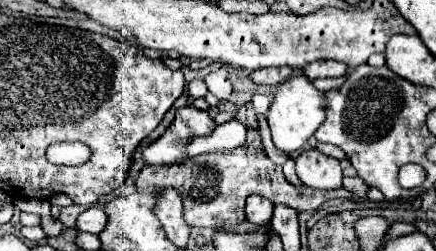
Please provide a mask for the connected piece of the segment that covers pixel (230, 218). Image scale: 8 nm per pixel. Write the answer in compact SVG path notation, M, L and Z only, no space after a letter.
M247 130L247 146L235 150L223 150L213 154L201 154L189 158L181 166L141 168L135 184L138 193L152 193L154 190L173 188L183 198L183 218L189 226L207 226L207 228L235 228L245 222L245 200L251 194L269 198L273 204L285 204L295 210L317 210L329 198L347 198L351 196L343 188L337 192L323 192L315 188L295 188L289 182L285 184L285 176L281 166L275 166L263 152L261 136L257 130Z

